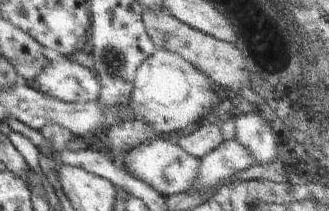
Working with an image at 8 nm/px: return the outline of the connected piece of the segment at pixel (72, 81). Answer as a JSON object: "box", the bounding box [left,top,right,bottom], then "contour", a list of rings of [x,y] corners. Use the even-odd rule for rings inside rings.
{"box":[23,61,101,103],"contour":[[[48,61],[48,65],[40,72],[33,81],[23,81],[25,84],[33,87],[41,94],[56,98],[66,103],[92,103],[96,102],[100,95],[101,85],[95,72],[84,67],[75,61]]]}

